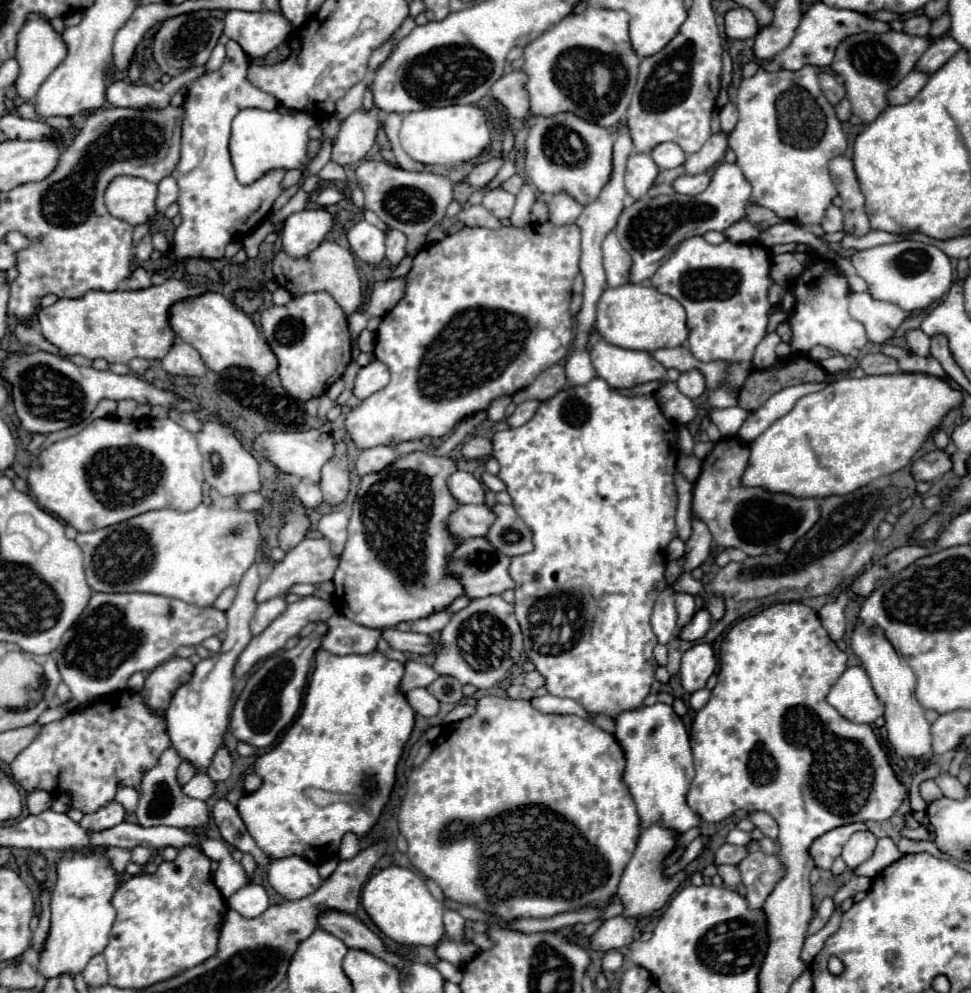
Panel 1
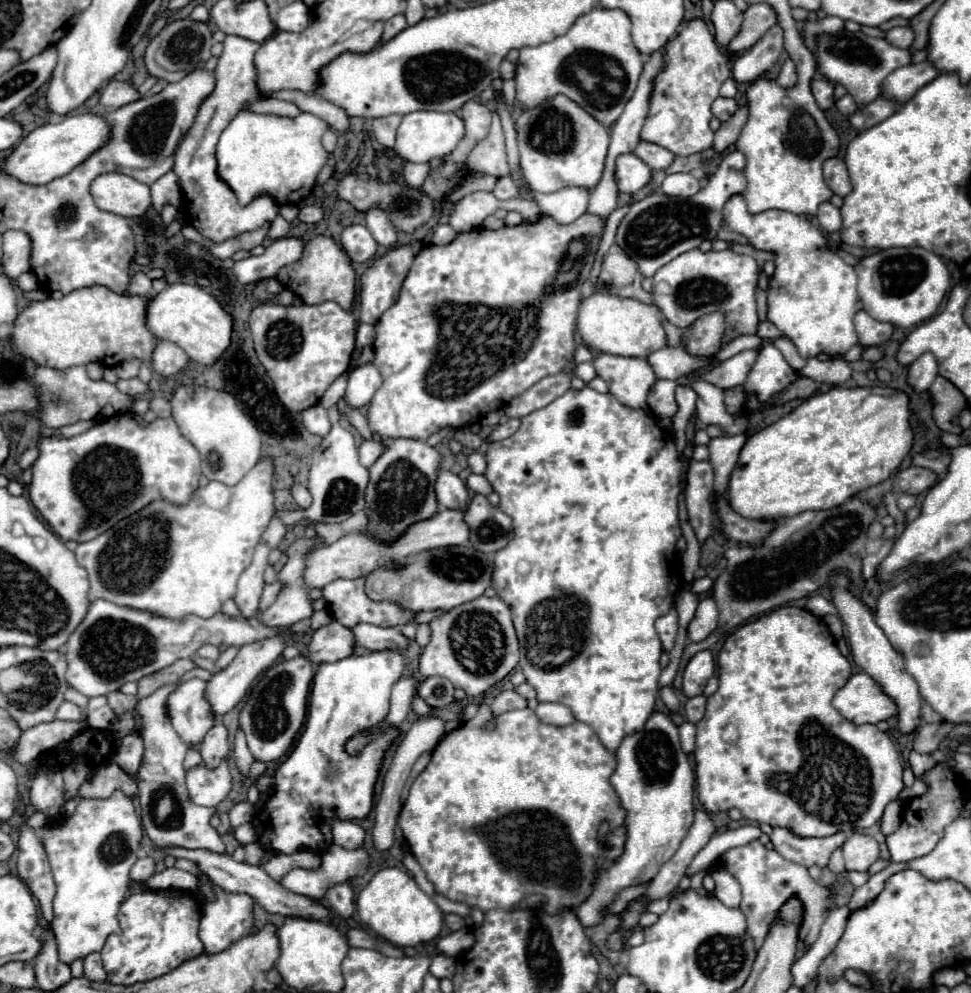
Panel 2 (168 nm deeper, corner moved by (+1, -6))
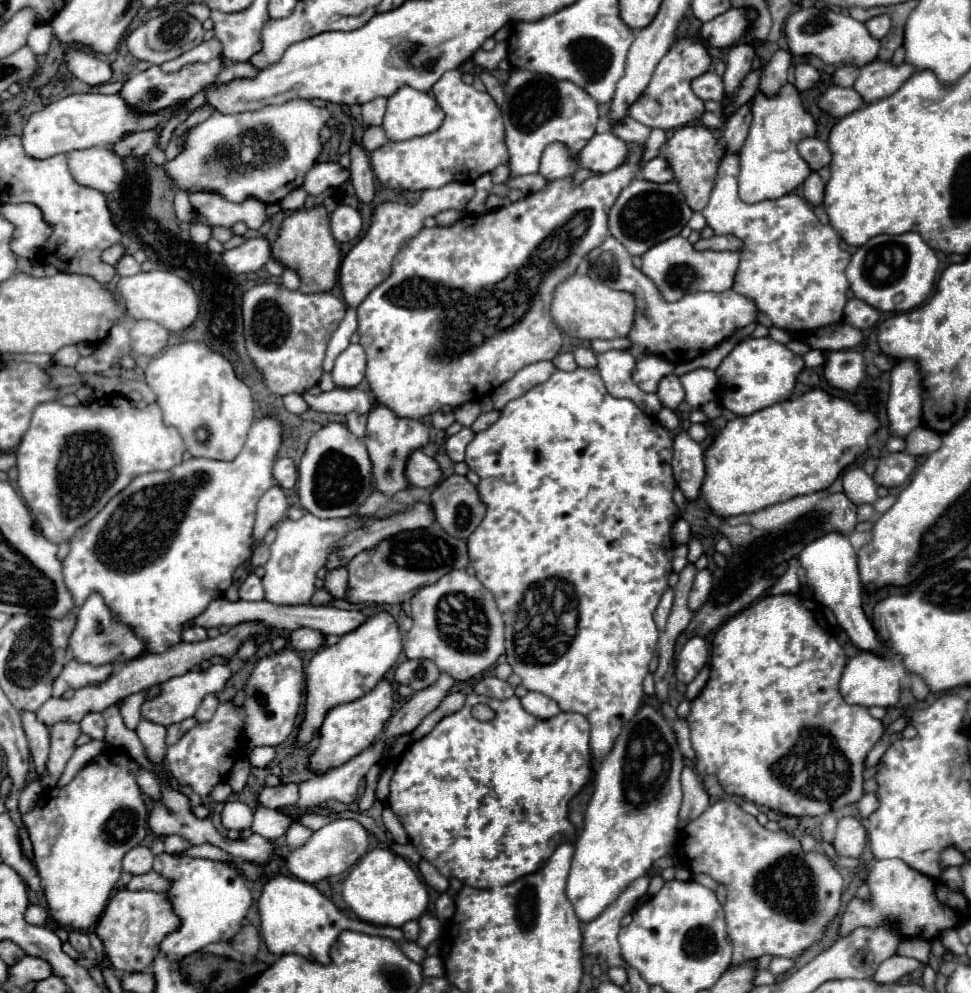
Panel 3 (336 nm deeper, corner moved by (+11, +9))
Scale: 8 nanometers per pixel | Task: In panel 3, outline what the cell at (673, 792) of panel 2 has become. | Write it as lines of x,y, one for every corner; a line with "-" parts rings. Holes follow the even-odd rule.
644,705
628,723
624,723
612,751
596,765
594,791
584,811
584,827
574,843
574,859
568,875
566,895
574,905
580,921
596,919
634,879
638,879
650,865
664,857
674,845
676,821
682,803
680,773
684,757
678,749
676,735
668,721
650,705

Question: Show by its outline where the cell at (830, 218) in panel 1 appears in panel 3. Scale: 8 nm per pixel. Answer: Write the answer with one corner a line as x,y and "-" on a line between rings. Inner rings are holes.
812,173
806,181
804,181
804,197
810,205
822,205
824,201
824,183
818,177
818,173

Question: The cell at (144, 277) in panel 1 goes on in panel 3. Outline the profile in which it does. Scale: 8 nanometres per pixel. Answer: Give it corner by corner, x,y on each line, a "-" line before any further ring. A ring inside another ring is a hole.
124,255
118,265
116,265
116,271
120,277
130,277
130,275
136,275
140,273
140,265
136,263
136,259
132,255

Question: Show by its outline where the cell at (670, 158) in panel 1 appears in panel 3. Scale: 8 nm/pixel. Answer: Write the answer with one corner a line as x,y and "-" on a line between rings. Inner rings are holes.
624,117
624,121
620,121
620,125
616,125
616,129
612,129
612,131
628,145
644,145
646,139
650,137
650,129
638,121
634,121
632,117

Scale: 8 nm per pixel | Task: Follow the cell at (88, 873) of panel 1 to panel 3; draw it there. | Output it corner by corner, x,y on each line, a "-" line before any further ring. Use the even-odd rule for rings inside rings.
114,749
114,753
102,753
102,755
94,757
84,769
80,769
78,775
66,787
44,791
42,799
36,803
36,807
22,817
22,821
26,823
26,829
28,829
30,841
34,845
34,863
36,863
36,869
40,873
40,879
42,879
42,889
44,889
44,895
46,895
46,901
48,901
48,913
50,913
52,921
58,927
66,927
66,929
90,929
100,919
100,915
104,913
106,903
110,899
110,893
112,893
116,881
120,879
124,853
128,853
128,849
136,847
146,837
146,833
148,833
148,809
146,809
146,803
142,799
142,791
140,791
136,779
130,775
130,767
138,767
138,763
134,759
130,759
126,753
122,753
122,749

